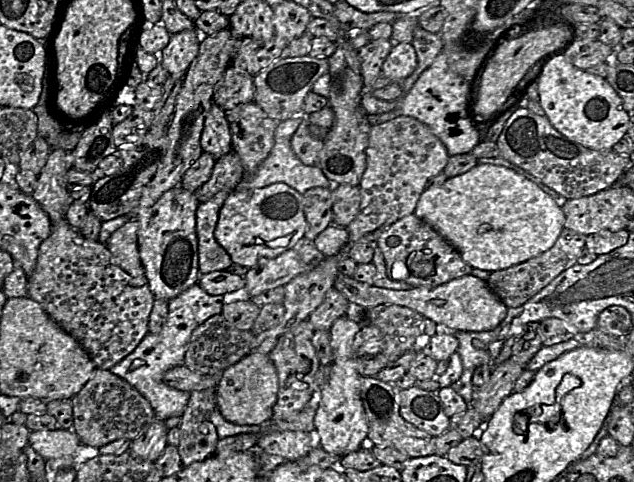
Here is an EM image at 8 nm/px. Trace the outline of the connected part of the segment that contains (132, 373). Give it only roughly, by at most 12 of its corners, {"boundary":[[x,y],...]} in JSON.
{"boundary":[[199,284],[168,301],[159,334],[148,333],[110,369],[171,428],[190,393],[166,385],[185,364],[192,332],[220,315],[224,298]]}

